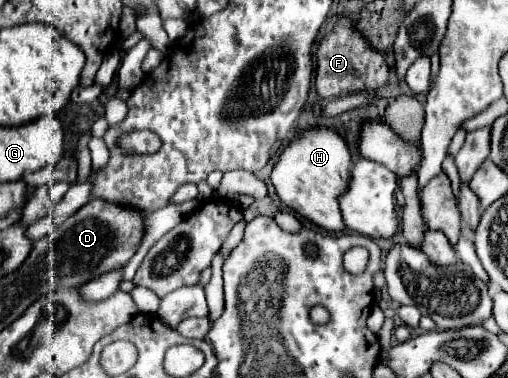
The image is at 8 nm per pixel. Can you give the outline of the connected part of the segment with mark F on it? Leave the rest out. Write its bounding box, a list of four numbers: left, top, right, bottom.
[316,18,390,98]

